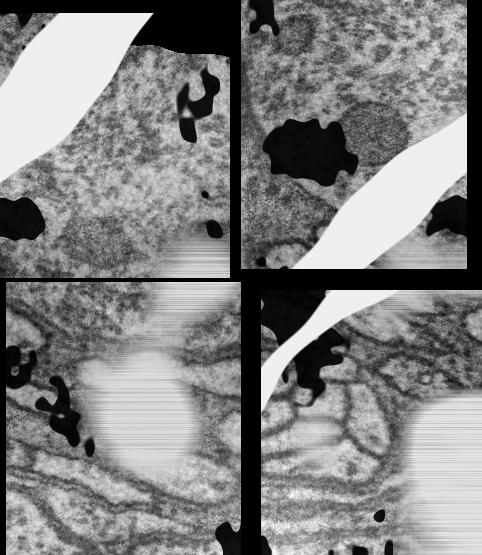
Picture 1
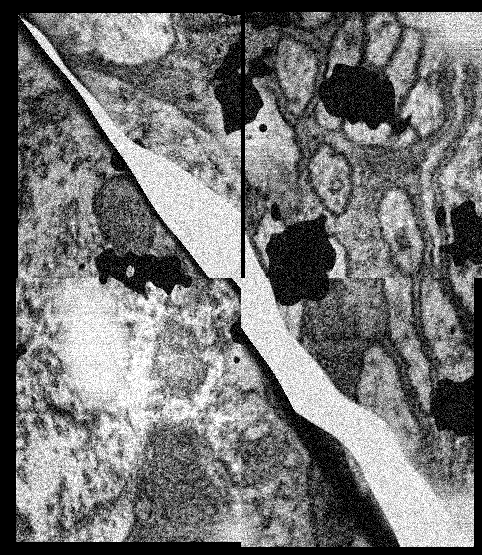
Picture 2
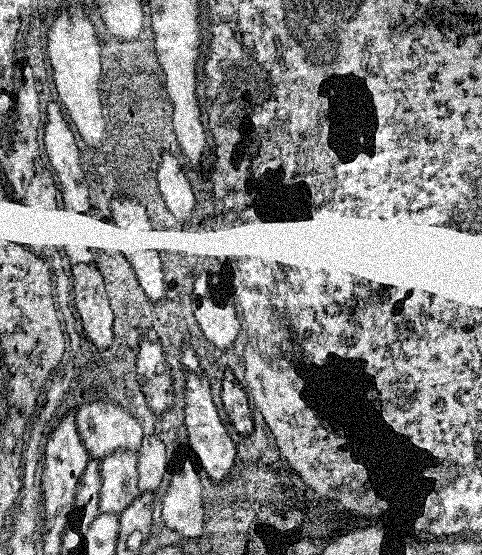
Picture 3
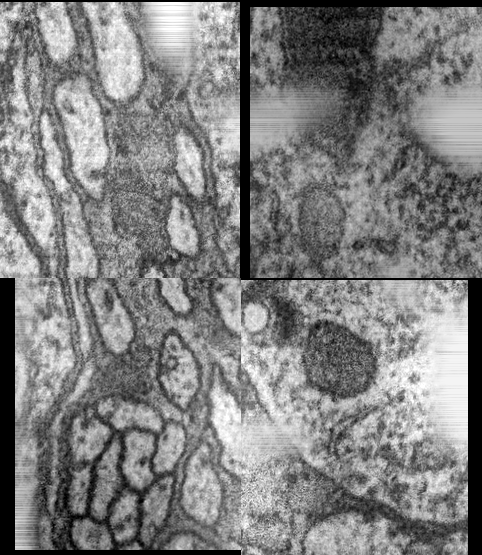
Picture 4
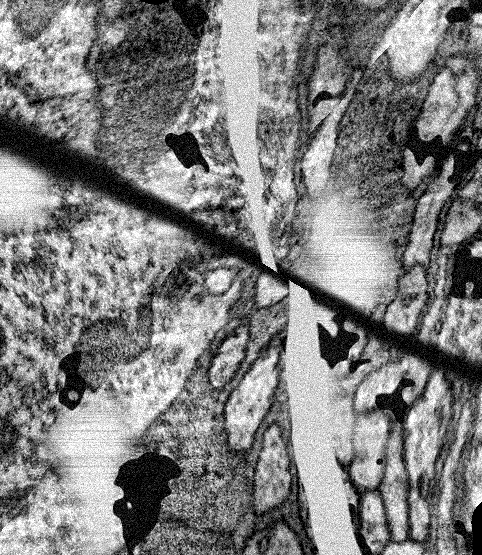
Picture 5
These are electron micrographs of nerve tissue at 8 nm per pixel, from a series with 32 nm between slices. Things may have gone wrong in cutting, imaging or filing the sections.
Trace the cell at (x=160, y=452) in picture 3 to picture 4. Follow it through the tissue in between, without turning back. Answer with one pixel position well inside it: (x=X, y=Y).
(x=171, y=443)

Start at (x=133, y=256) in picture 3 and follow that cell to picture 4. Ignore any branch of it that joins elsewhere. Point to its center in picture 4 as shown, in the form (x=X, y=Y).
(x=171, y=283)

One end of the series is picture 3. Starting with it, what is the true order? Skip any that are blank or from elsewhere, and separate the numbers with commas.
3, 1, 5, 2, 4

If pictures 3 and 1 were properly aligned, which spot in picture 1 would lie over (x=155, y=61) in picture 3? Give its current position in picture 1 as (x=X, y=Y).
(x=210, y=398)

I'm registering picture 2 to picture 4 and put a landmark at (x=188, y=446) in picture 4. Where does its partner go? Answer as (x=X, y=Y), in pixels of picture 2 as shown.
(x=312, y=107)

